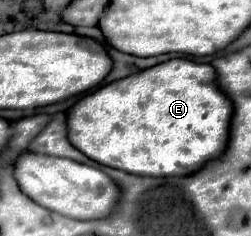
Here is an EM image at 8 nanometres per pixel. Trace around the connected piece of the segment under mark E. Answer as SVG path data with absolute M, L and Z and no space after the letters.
M169 59L131 77L99 87L91 95L79 99L67 111L69 141L99 165L121 169L147 177L185 177L201 171L209 161L219 159L227 151L229 121L233 119L233 103L221 93L217 73L211 65L189 59Z

